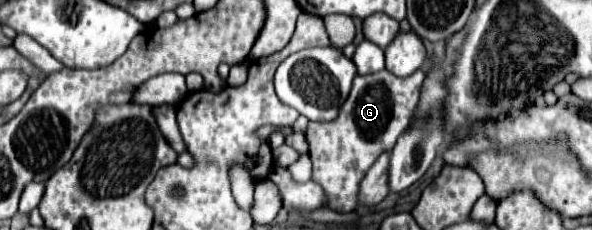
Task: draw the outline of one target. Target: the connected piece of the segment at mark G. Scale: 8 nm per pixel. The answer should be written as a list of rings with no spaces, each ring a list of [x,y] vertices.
[[[379,70],[367,76],[355,76],[351,92],[339,110],[335,122],[309,122],[307,124],[307,142],[309,156],[313,162],[313,180],[327,190],[327,208],[335,212],[353,212],[359,204],[359,180],[385,150],[391,150],[397,138],[409,126],[409,120],[415,114],[419,88],[423,84],[423,70],[413,72],[411,76],[399,78],[387,70]]]

